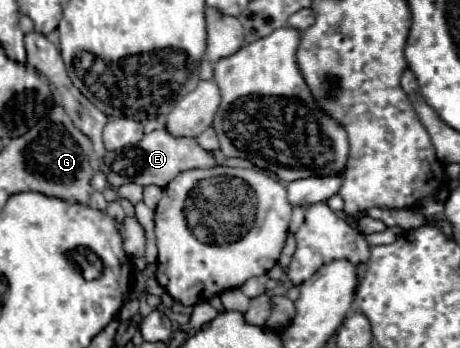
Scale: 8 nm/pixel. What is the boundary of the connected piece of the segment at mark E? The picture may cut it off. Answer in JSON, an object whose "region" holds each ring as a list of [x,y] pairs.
{"region":[[[165,129],[147,133],[137,145],[129,145],[117,151],[107,151],[103,161],[99,161],[99,171],[107,175],[107,183],[111,187],[121,187],[125,183],[137,183],[137,185],[159,185],[165,187],[173,177],[177,177],[181,171],[187,169],[207,169],[213,167],[215,159],[209,151],[201,149],[195,139],[189,137],[173,137]]]}

